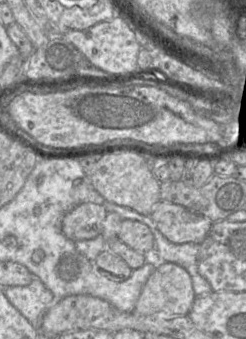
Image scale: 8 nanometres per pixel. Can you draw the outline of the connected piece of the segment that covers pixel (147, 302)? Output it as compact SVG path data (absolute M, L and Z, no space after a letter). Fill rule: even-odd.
M165 262L149 276L135 305L134 313L188 315L196 299L192 279L182 266Z

